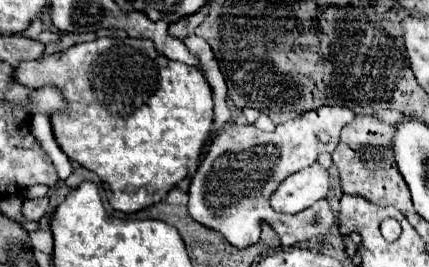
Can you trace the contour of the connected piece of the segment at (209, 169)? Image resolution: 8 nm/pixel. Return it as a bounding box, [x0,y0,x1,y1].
[189,106,355,248]

